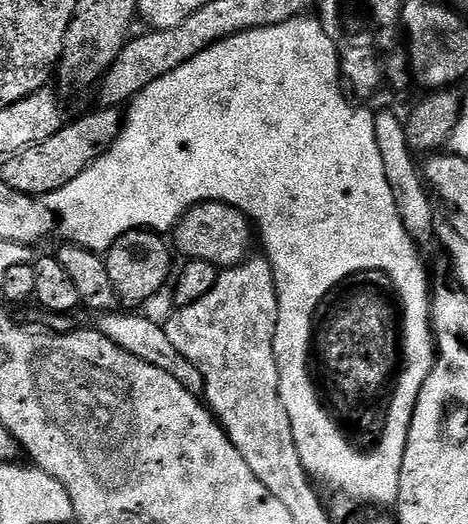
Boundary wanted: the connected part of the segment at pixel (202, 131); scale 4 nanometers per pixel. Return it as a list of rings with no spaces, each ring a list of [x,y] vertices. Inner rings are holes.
[[[313,16],[292,18],[283,24],[275,24],[267,28],[244,30],[241,34],[225,38],[222,42],[217,42],[214,46],[199,52],[199,56],[187,60],[187,64],[175,68],[167,76],[155,80],[155,84],[147,84],[147,88],[143,88],[143,92],[136,94],[128,103],[123,114],[121,135],[118,136],[113,147],[102,158],[95,160],[93,166],[79,176],[75,176],[75,180],[71,180],[71,184],[67,184],[54,194],[48,195],[47,205],[53,211],[56,221],[59,223],[59,232],[61,228],[61,234],[65,240],[98,252],[108,252],[115,244],[115,240],[119,240],[119,236],[132,230],[166,232],[165,230],[170,229],[169,231],[172,231],[186,212],[200,207],[202,204],[222,202],[240,210],[255,227],[256,233],[259,235],[260,245],[261,242],[265,245],[264,257],[268,258],[273,265],[277,299],[279,300],[279,312],[275,324],[275,360],[279,368],[279,396],[283,400],[283,408],[287,408],[287,416],[291,420],[291,428],[295,436],[295,444],[299,448],[299,456],[303,460],[303,468],[318,483],[326,482],[331,489],[340,490],[354,503],[360,504],[368,496],[369,500],[375,500],[375,508],[385,508],[385,506],[393,508],[397,504],[397,489],[401,479],[403,456],[407,448],[407,432],[411,428],[411,418],[414,416],[415,404],[419,400],[419,392],[423,388],[427,376],[432,372],[435,361],[435,339],[431,321],[431,285],[429,286],[429,274],[425,271],[425,262],[421,259],[420,252],[417,251],[420,250],[418,243],[414,242],[407,232],[407,228],[395,208],[395,196],[391,184],[387,180],[387,168],[383,168],[383,156],[379,152],[379,144],[375,140],[374,111],[364,110],[361,106],[352,106],[349,103],[350,95],[343,85],[339,52],[335,48],[335,44],[331,42],[331,36],[327,36],[320,21],[316,17],[309,17]],[[377,270],[382,270],[385,273],[382,275],[392,281],[394,291],[399,295],[400,307],[403,309],[403,365],[400,367],[398,379],[394,383],[385,430],[381,433],[376,445],[372,447],[374,450],[370,454],[364,454],[361,451],[364,449],[354,445],[343,433],[342,427],[334,422],[332,416],[325,410],[315,385],[314,375],[311,373],[311,347],[317,308],[324,298],[344,278],[349,278],[353,274],[378,272]]]

